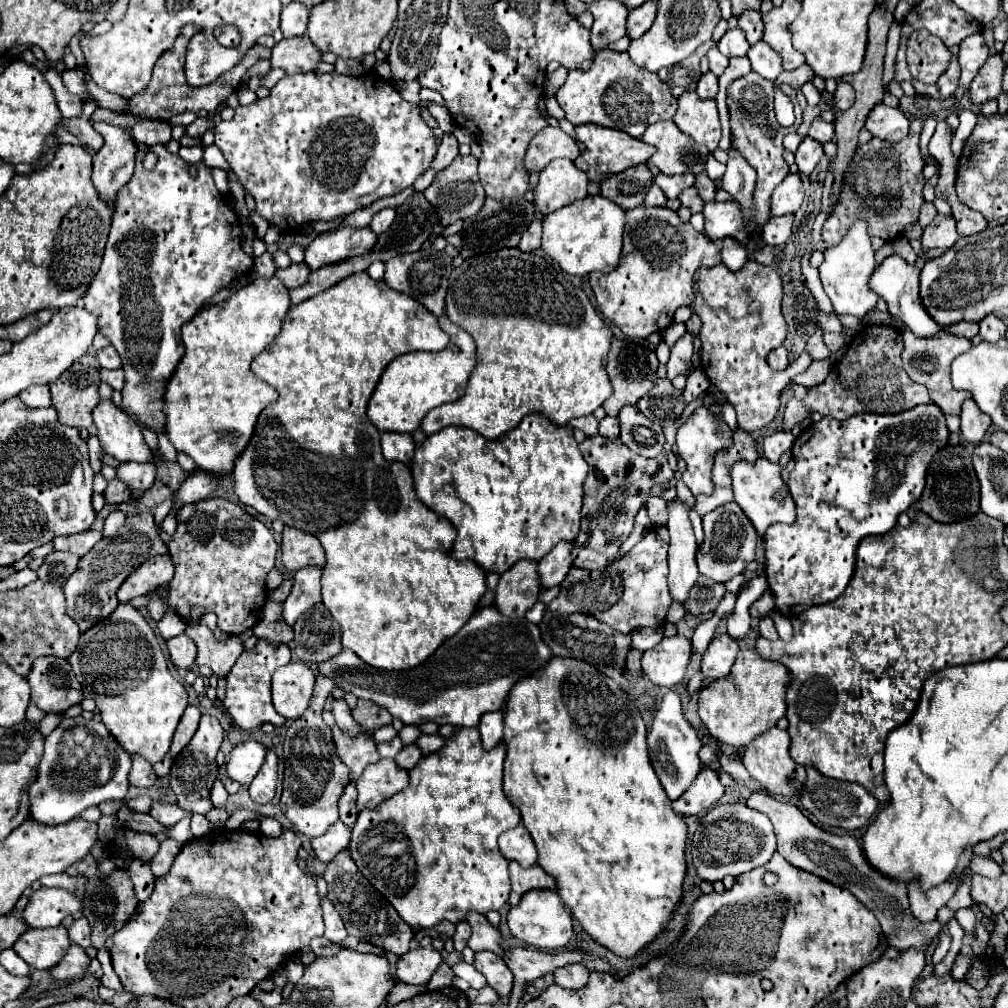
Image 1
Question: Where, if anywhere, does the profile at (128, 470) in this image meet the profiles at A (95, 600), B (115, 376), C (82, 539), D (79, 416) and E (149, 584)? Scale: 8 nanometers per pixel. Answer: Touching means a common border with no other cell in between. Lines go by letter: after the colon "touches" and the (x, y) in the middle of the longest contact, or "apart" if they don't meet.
A: touches (149, 488)
B: apart
C: apart
D: apart
E: apart

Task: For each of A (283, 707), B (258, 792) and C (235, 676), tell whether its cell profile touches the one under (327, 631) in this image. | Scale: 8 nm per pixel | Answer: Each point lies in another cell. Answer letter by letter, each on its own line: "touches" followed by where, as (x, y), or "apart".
A: touches (304, 661)
B: apart
C: touches (291, 650)

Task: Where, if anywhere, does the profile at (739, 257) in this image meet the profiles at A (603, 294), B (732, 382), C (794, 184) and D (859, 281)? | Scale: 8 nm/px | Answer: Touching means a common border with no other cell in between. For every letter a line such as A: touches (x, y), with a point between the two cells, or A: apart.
A: touches (720, 252)
B: touches (734, 270)
C: apart
D: apart

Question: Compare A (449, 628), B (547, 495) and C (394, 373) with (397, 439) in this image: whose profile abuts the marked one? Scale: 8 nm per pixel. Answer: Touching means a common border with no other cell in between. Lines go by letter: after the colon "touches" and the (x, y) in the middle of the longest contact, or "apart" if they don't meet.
A: touches (385, 458)
B: touches (413, 455)
C: touches (396, 432)

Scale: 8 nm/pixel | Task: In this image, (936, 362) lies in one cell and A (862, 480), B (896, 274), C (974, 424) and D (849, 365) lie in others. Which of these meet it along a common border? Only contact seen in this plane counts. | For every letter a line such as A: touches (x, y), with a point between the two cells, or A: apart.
A: touches (938, 406)
B: touches (936, 334)
C: touches (961, 405)
D: touches (907, 373)

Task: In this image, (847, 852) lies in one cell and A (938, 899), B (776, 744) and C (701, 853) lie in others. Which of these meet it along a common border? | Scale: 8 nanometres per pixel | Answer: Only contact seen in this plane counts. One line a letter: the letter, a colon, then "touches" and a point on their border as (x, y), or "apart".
A: touches (911, 913)
B: touches (767, 791)
C: touches (769, 820)

